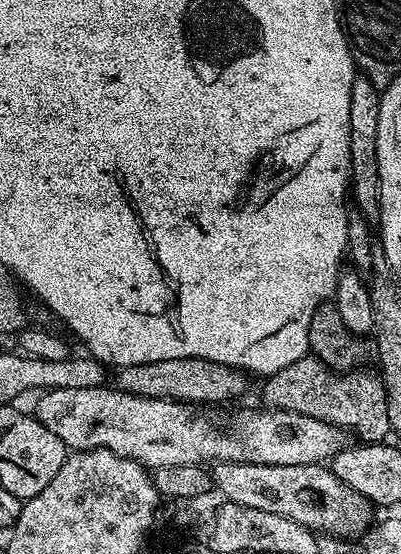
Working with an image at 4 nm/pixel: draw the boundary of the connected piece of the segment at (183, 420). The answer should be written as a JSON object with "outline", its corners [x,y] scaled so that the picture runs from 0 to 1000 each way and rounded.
{"outline":[[[264,695],[224,702],[137,699],[92,720],[85,755],[152,792],[162,809],[182,816],[279,814],[372,847],[506,836],[805,838],[863,805],[863,785],[848,773],[731,742],[618,742],[556,771],[476,727],[327,713]]]}

